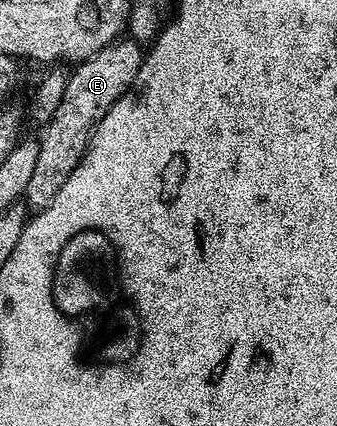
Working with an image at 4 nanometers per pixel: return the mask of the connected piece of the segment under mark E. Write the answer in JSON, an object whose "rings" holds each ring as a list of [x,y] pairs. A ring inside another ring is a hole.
{"rings":[[[120,36],[105,48],[101,48],[101,52],[78,63],[72,69],[75,71],[67,74],[65,96],[61,96],[57,112],[53,112],[51,119],[42,127],[43,135],[38,135],[37,138],[37,165],[33,167],[33,177],[29,179],[25,195],[28,207],[45,207],[53,200],[53,196],[57,196],[61,184],[69,180],[69,172],[77,168],[87,151],[87,141],[91,138],[95,125],[133,84],[143,63],[144,53],[144,47],[137,45],[130,36]]]}

